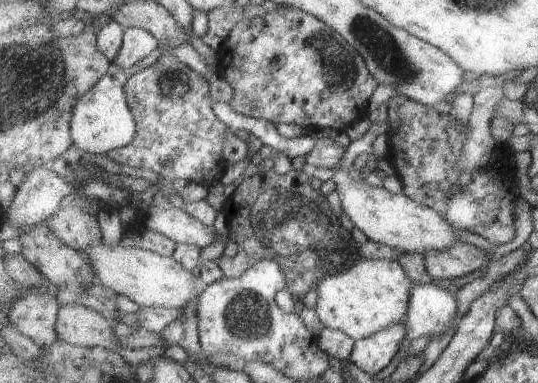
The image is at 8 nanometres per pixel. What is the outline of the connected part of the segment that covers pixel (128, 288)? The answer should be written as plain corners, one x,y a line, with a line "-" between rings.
121,241
111,248
102,242
99,246
93,246
88,253
100,284
108,286
114,293
126,296
143,307
182,309
193,298
200,298
200,293
204,289
198,277
193,276
191,270
187,270
173,257
141,248
127,248

